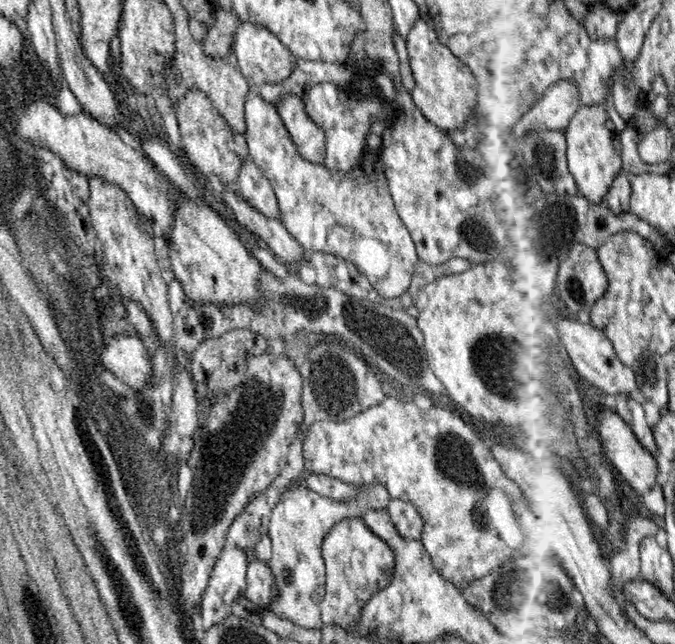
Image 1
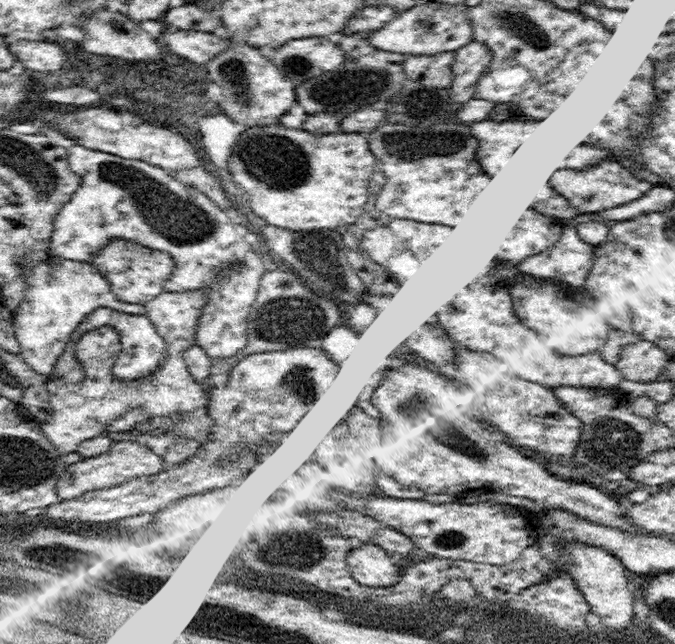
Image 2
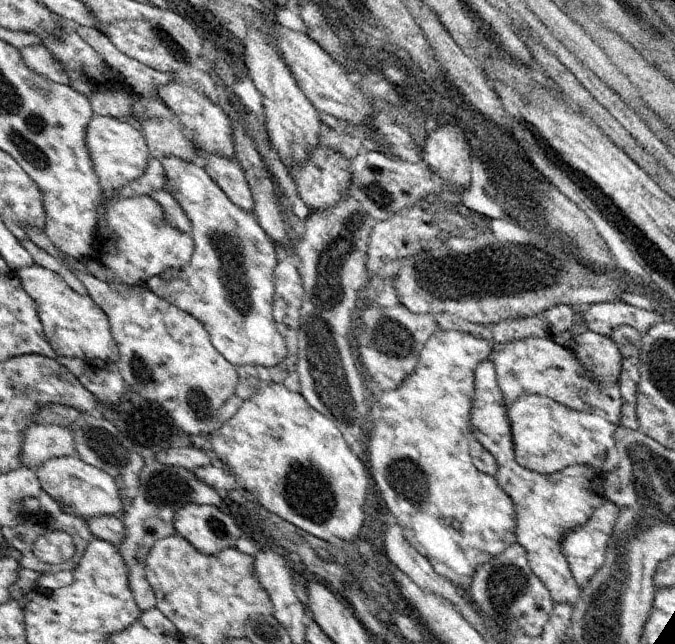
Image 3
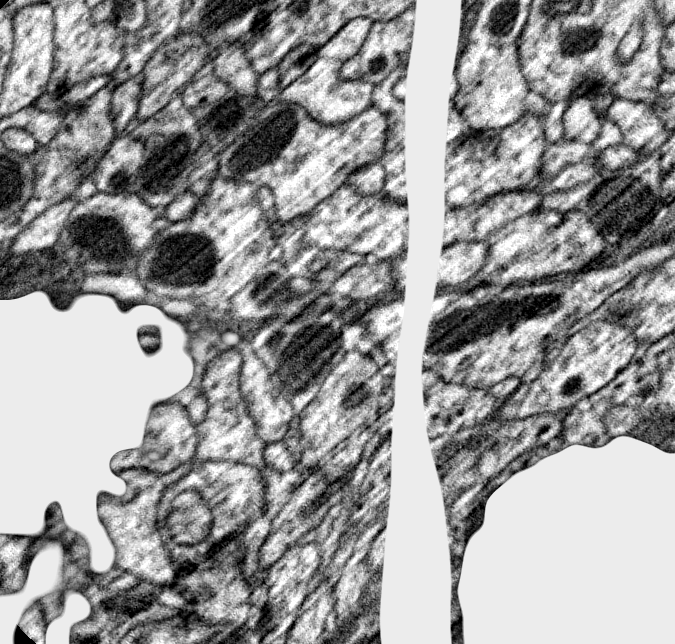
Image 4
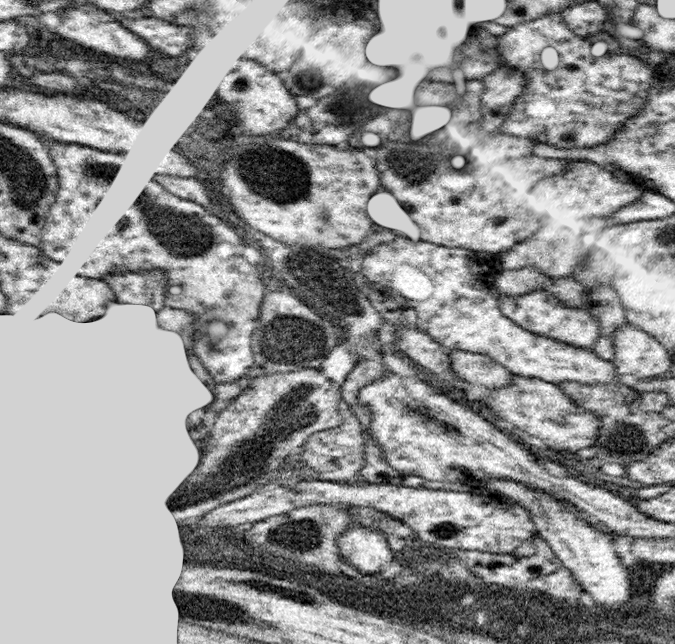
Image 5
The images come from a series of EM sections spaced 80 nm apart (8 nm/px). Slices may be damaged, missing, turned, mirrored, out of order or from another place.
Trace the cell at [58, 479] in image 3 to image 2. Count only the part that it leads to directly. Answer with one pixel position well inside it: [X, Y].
[429, 28]

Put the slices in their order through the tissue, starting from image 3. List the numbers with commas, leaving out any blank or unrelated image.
3, 1, 5, 2, 4

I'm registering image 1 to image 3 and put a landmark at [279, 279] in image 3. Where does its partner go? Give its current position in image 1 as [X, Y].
[321, 261]

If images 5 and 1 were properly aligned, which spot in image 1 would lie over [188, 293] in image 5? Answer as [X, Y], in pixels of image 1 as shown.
[399, 470]

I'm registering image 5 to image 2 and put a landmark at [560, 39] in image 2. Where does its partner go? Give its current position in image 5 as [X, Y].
[589, 74]

